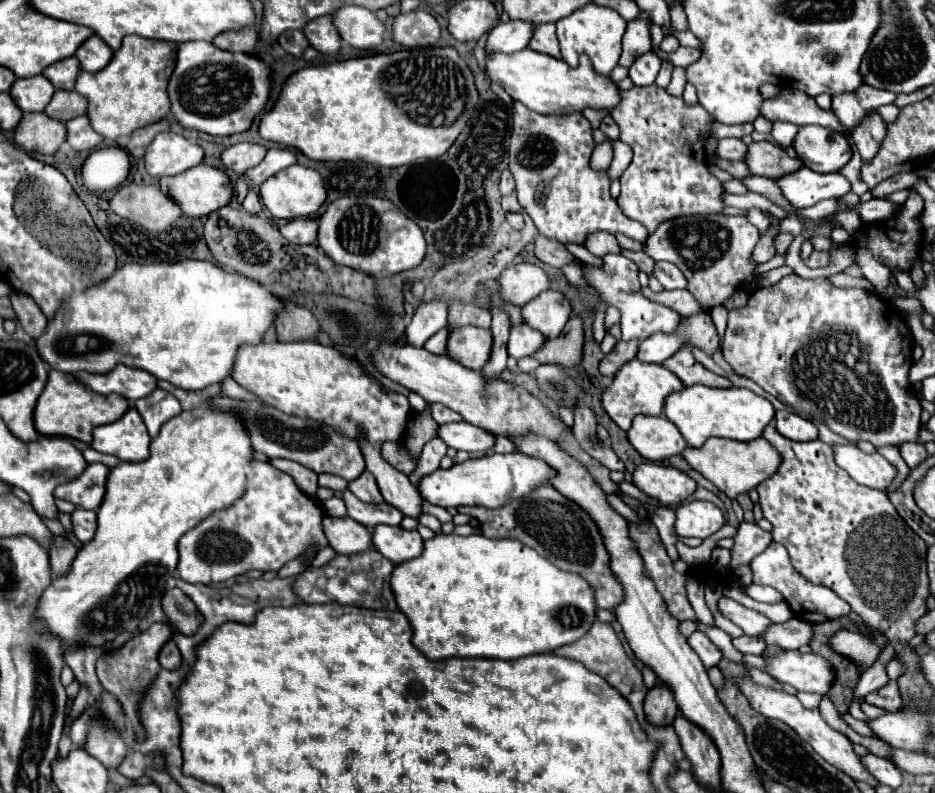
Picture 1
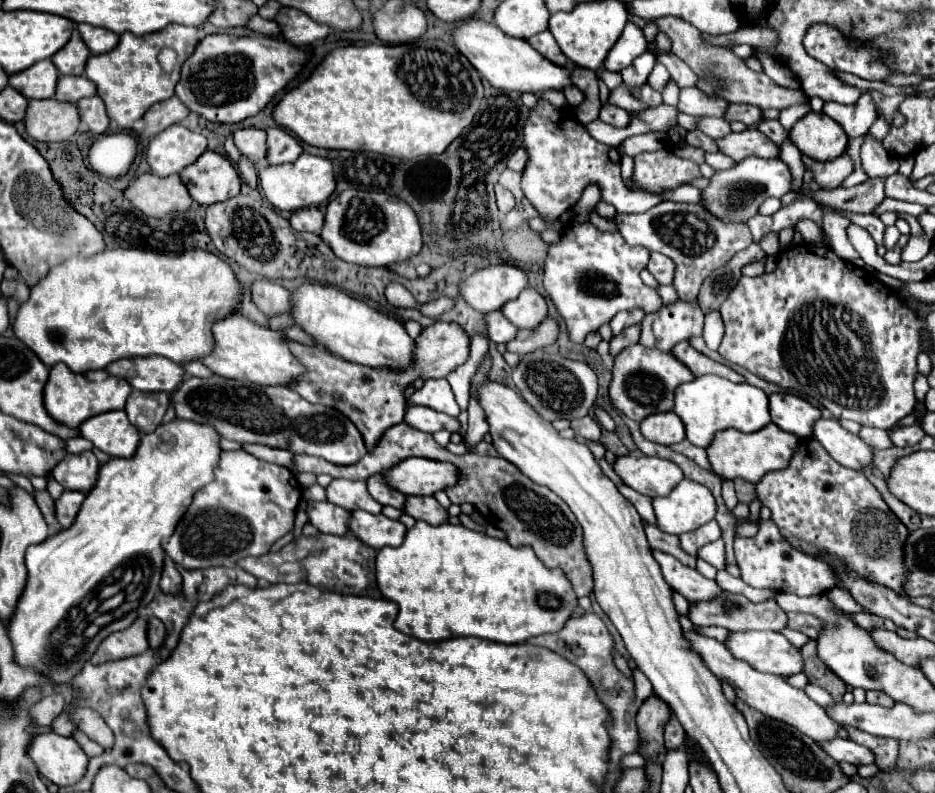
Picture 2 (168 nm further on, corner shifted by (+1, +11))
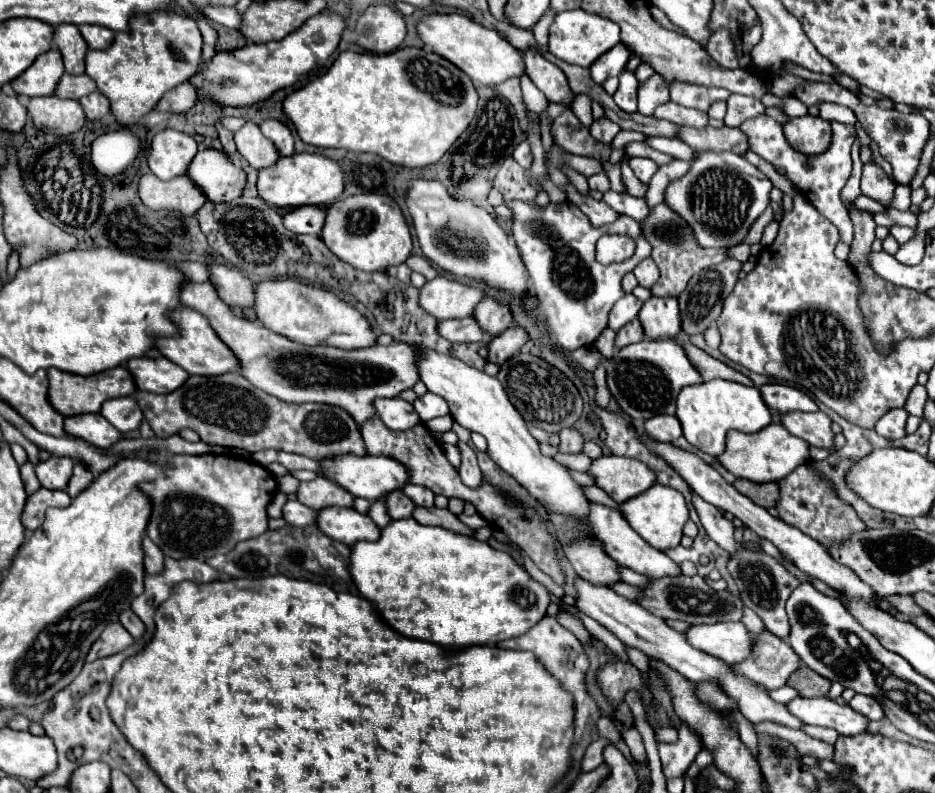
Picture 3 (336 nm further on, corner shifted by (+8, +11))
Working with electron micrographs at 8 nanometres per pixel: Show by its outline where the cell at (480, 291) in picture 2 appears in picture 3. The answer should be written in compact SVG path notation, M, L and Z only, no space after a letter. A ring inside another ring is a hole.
M438 276L422 286L420 304L438 320L448 320L472 316L484 296L486 290L478 284L468 286L468 282Z

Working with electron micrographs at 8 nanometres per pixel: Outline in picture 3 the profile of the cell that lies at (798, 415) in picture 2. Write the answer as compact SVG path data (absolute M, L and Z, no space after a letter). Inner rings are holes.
M764 384L760 388L764 404L772 410L776 420L790 412L816 412L818 406L804 392L786 384Z

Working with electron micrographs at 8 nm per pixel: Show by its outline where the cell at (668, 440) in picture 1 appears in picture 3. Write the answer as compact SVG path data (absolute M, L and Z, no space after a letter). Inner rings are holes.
M660 414L644 422L644 432L656 442L672 442L682 436L682 428L676 416Z

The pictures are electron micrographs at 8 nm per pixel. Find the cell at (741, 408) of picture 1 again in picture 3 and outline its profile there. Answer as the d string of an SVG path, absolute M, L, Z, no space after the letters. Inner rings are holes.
M714 378L712 382L702 382L696 386L686 386L678 394L676 418L682 424L684 438L698 450L712 456L724 452L724 436L728 430L734 428L740 432L758 432L772 422L772 414L762 402L758 388L724 382L722 378Z

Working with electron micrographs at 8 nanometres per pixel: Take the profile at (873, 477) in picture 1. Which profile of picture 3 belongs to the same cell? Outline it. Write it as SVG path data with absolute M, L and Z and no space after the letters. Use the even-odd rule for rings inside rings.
M790 412L782 418L782 424L792 432L794 436L806 440L810 446L816 448L834 448L834 432L832 432L832 420L824 412Z

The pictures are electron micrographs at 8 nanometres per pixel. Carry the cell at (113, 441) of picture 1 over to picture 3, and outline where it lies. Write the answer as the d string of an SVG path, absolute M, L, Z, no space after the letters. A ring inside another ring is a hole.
M80 414L64 418L64 428L68 434L80 436L98 448L110 448L122 438L122 432L116 432L116 428L102 414Z

